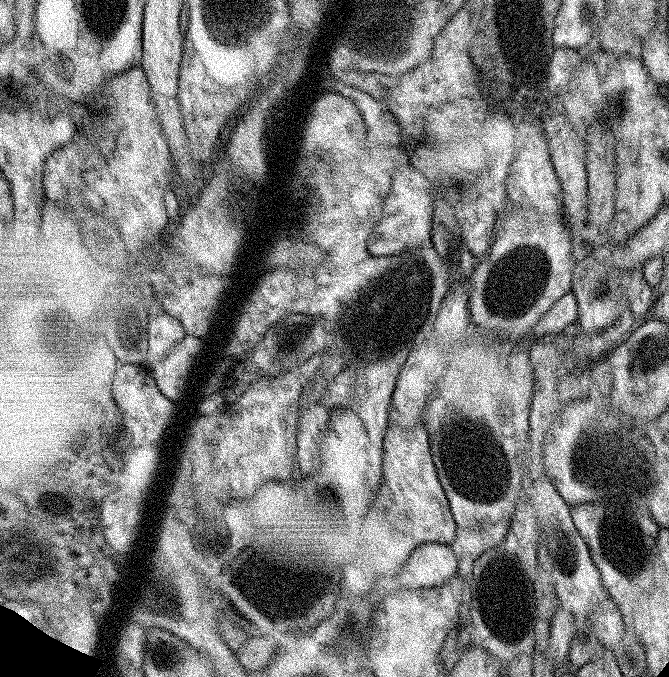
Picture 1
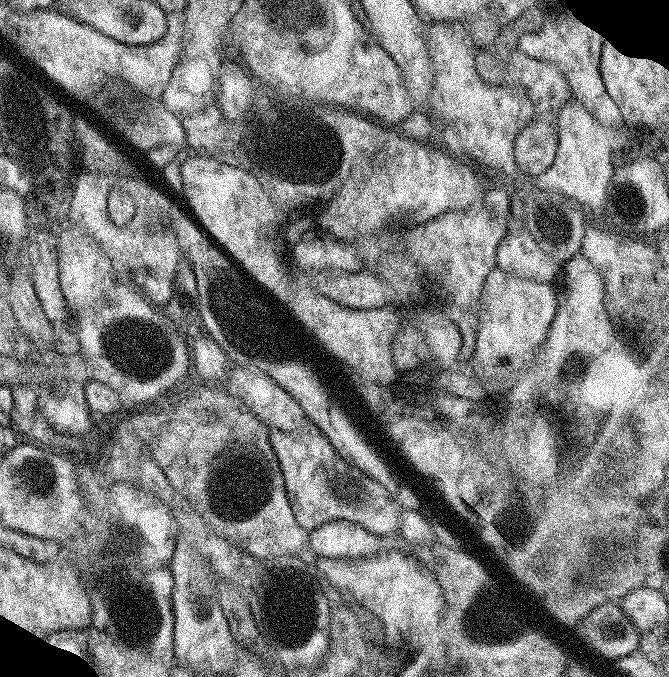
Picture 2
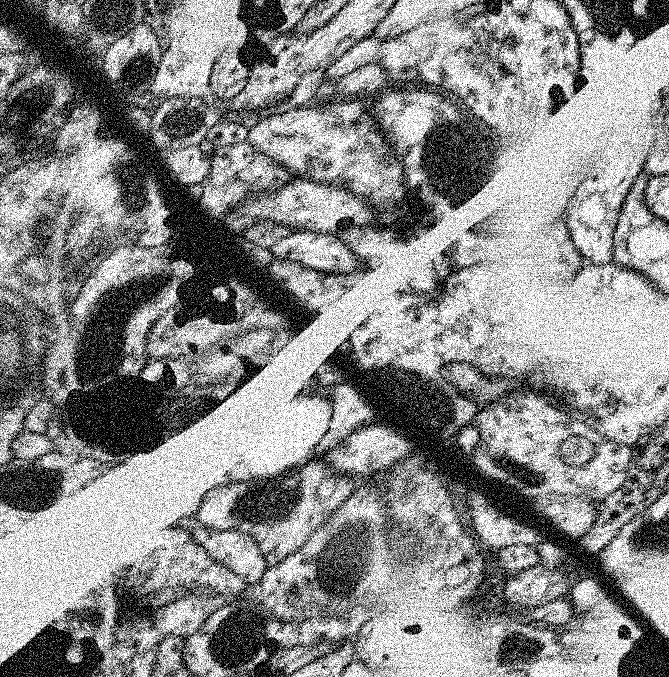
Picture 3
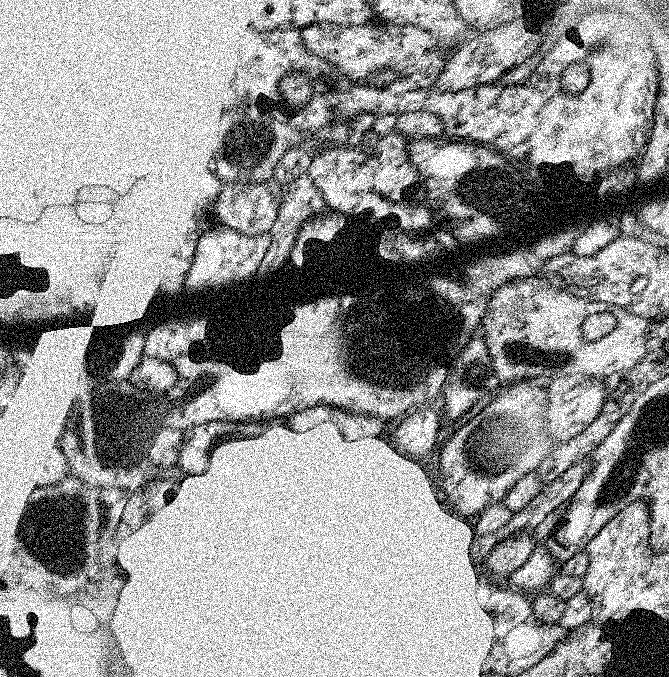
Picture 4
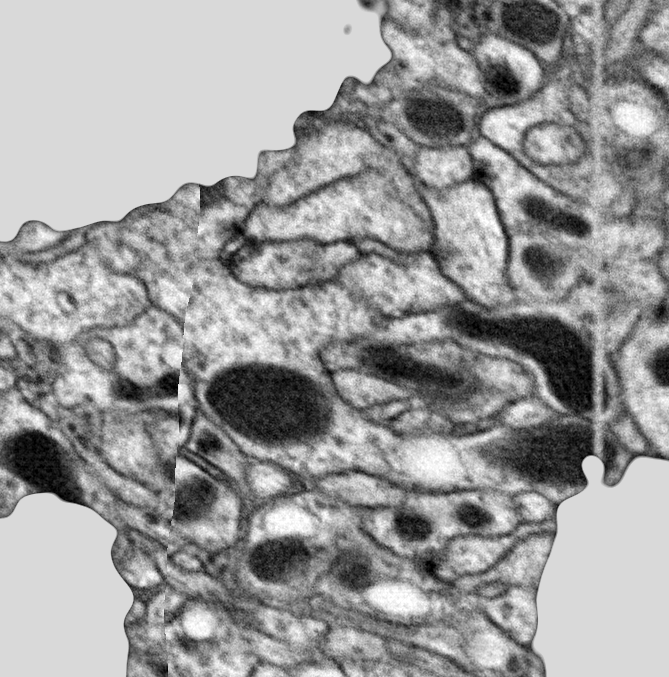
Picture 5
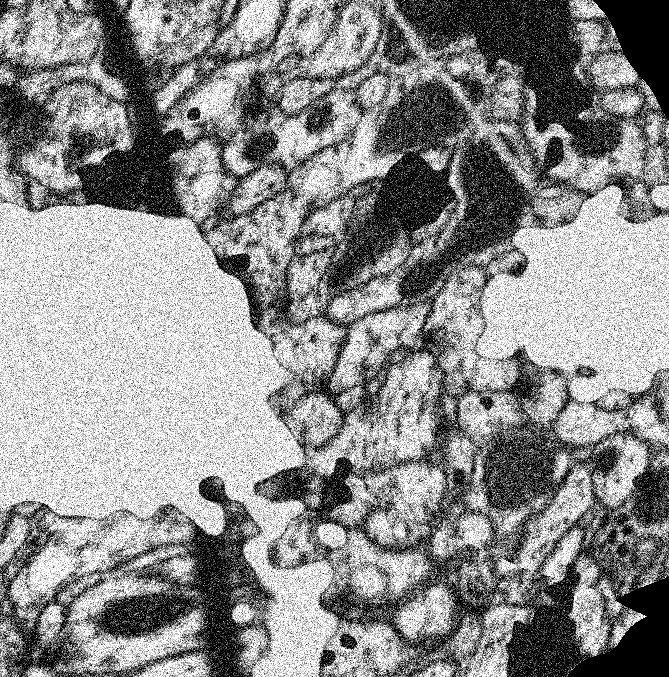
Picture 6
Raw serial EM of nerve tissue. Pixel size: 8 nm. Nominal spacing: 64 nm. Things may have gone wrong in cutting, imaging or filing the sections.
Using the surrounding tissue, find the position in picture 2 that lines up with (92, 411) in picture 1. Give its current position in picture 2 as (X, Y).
(633, 283)

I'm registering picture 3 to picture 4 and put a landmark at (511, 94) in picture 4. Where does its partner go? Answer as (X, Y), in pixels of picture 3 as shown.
(455, 35)

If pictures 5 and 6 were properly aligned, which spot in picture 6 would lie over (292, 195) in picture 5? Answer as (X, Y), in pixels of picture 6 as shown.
(381, 516)

